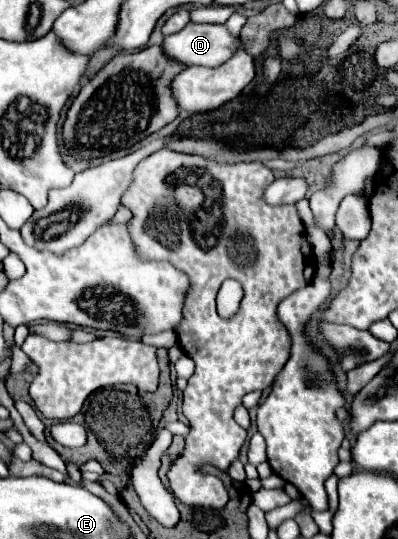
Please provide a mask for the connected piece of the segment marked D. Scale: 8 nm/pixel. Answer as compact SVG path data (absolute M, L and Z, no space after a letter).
M188 24L162 42L164 54L186 66L222 64L238 46L242 44L220 24Z

